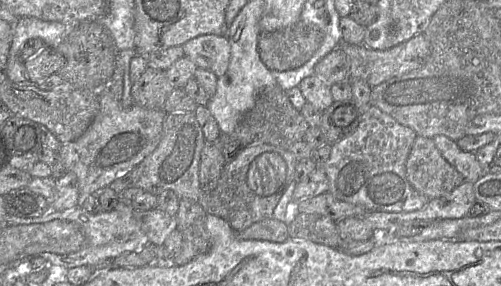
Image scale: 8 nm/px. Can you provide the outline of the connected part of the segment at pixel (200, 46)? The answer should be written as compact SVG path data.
M205 34L195 37L182 45L184 56L198 68L223 76L231 58L230 43L226 35Z

